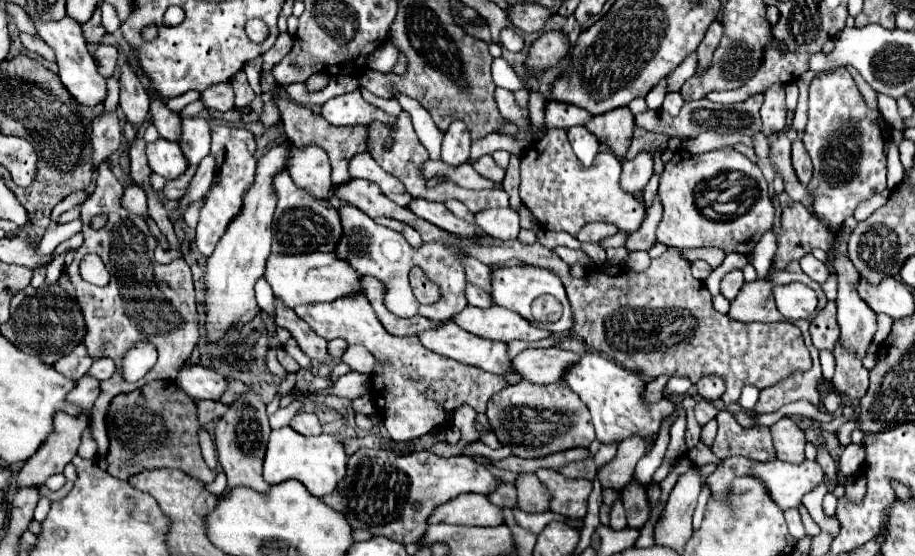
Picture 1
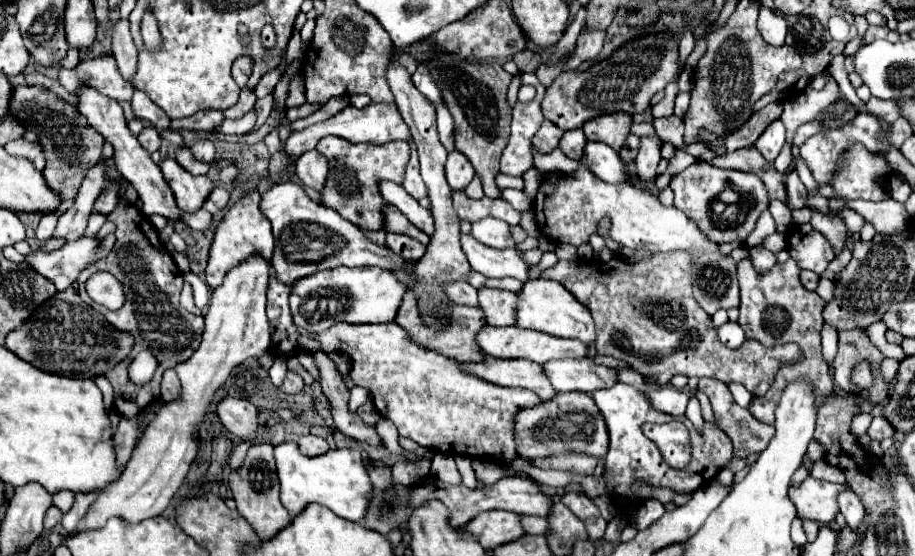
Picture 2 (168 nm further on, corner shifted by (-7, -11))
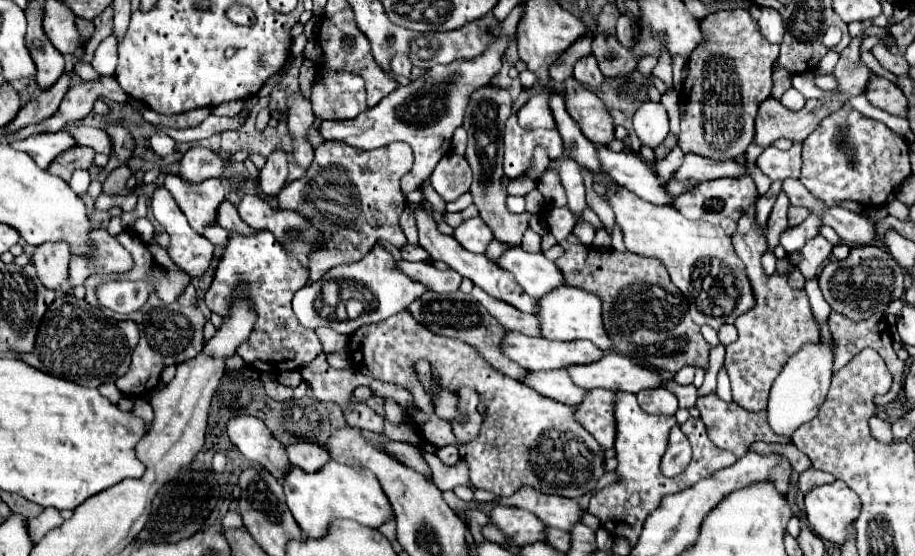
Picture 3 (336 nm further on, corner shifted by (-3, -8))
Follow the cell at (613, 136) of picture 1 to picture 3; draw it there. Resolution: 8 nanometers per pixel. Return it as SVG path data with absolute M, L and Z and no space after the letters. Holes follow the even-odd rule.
M571 77L565 81L565 107L589 141L595 145L607 145L613 141L615 123L609 109L595 93L587 91Z

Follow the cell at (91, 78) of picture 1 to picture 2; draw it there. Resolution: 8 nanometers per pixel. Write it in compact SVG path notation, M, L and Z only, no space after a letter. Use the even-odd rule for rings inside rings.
M79 88L77 98L79 98L79 112L113 146L115 168L137 190L137 194L139 194L139 198L143 202L143 214L161 214L163 218L167 218L171 222L181 220L181 212L179 212L179 206L175 202L175 196L171 194L171 188L167 186L159 166L149 158L149 152L137 142L137 138L127 128L123 108L119 106L119 102L115 102L111 98L105 98L103 94L99 94L93 88Z

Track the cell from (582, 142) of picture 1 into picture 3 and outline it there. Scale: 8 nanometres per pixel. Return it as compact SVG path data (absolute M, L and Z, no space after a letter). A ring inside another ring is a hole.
M607 145L597 147L597 157L603 173L611 177L619 187L629 189L637 197L651 203L673 203L669 195L663 195L663 183L659 183L653 169L639 157L631 153L615 153Z

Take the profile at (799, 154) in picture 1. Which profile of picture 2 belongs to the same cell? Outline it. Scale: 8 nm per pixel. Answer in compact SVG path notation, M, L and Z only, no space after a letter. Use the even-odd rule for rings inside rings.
M791 172L785 178L785 188L787 188L787 206L789 210L799 210L805 208L805 200L807 200L807 188L803 186L803 182L799 180L797 172Z

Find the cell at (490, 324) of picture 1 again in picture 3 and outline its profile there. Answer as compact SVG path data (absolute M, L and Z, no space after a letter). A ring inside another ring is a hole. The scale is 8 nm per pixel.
M507 331L501 339L501 351L511 361L519 363L527 371L547 371L547 369L561 369L571 363L591 363L603 357L603 351L587 341L549 341L543 337L527 337L517 331Z

